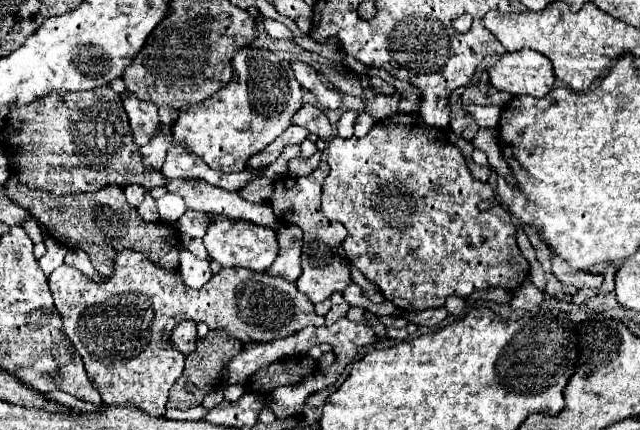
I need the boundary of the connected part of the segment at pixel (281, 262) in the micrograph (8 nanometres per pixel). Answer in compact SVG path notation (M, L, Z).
M282 224L276 230L278 236L278 258L266 270L270 276L280 276L288 282L294 282L300 276L300 246L302 246L302 230L298 226Z

